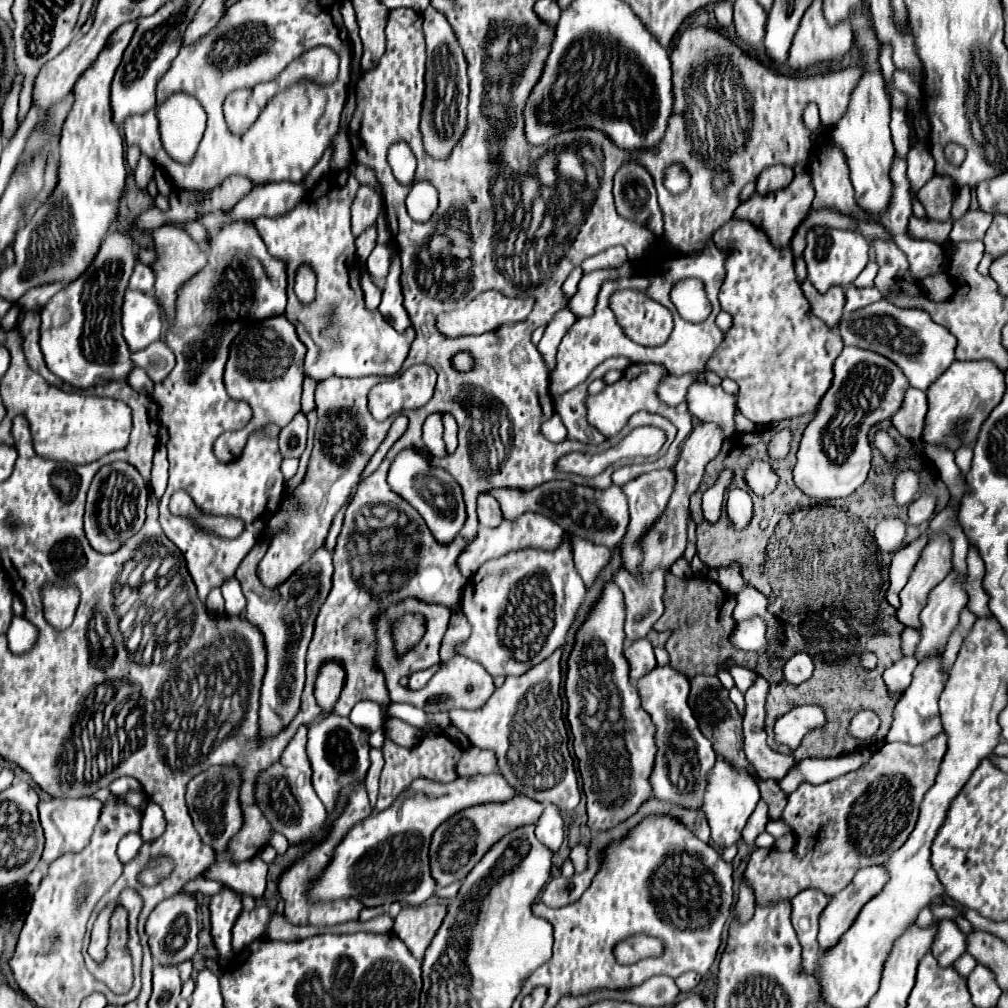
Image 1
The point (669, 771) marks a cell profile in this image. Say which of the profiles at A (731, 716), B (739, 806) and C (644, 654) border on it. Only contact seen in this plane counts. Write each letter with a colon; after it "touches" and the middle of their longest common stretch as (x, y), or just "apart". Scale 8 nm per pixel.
A: touches (697, 722)
B: touches (705, 782)
C: touches (644, 675)

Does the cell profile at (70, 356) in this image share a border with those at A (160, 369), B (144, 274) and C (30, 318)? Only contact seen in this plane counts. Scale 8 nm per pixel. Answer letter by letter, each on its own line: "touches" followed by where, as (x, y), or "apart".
A: touches (140, 368)
B: touches (131, 274)
C: touches (43, 356)

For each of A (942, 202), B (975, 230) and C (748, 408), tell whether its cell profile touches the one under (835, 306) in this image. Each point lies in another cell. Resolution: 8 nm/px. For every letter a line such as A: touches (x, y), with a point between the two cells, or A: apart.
A: apart
B: apart
C: touches (809, 309)

